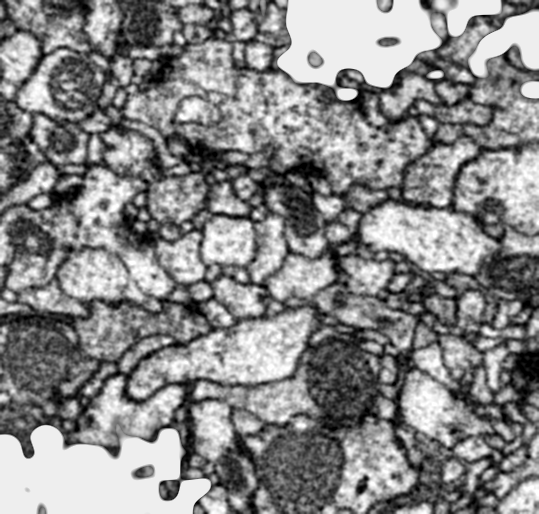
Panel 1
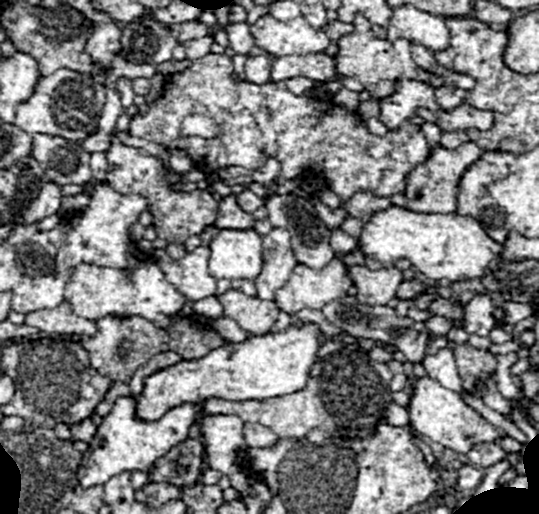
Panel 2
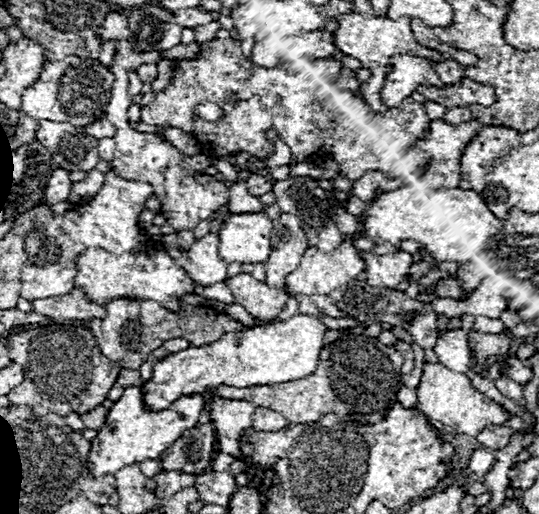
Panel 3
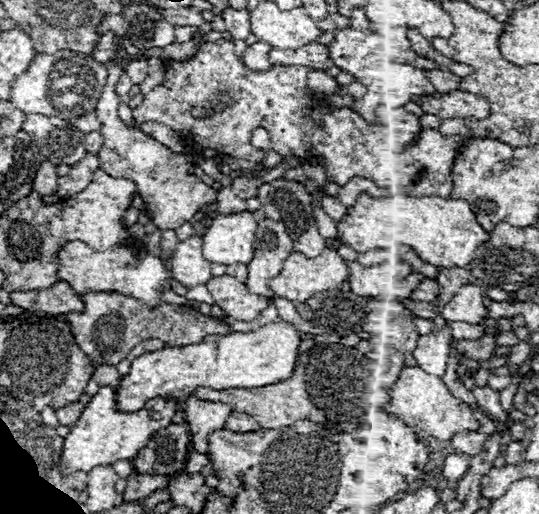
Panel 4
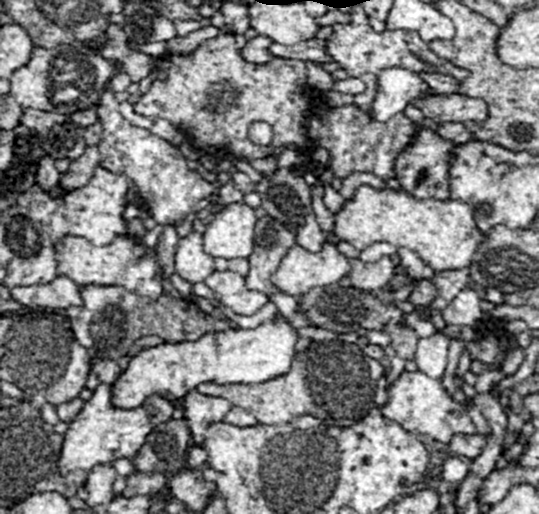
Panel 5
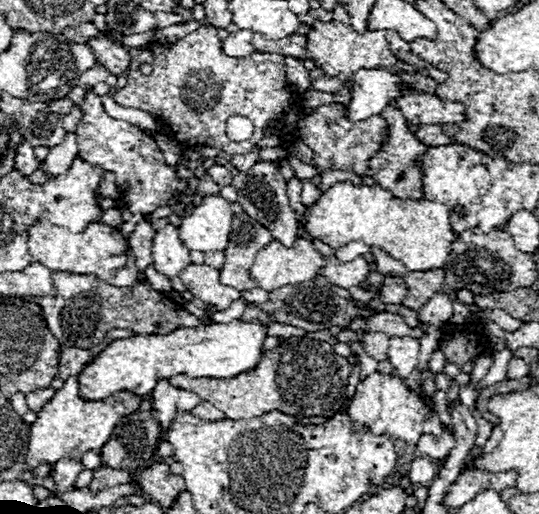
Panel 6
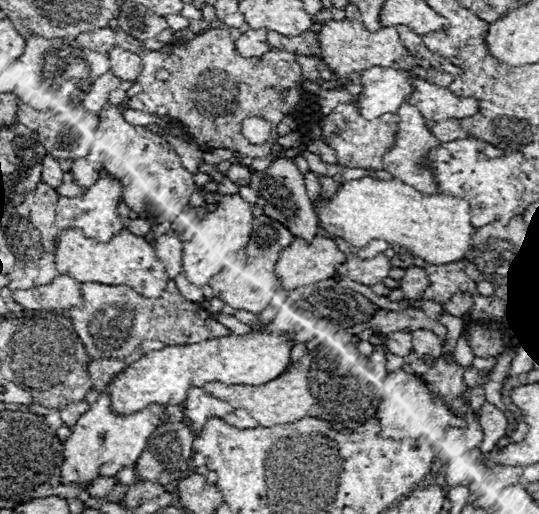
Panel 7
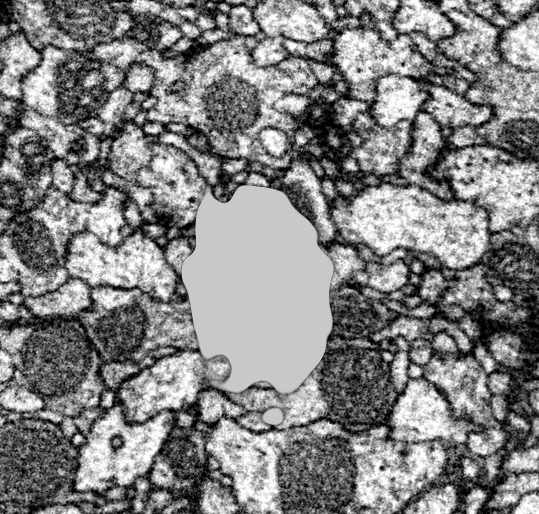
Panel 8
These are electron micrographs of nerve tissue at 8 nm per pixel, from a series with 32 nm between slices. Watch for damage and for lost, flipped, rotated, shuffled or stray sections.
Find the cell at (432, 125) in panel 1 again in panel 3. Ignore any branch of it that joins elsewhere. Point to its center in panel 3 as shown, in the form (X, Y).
(434, 110)

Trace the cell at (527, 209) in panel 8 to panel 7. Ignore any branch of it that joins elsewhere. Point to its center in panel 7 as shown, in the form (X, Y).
(499, 186)

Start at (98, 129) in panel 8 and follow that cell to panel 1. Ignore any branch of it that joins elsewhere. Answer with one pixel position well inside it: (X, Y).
(98, 123)

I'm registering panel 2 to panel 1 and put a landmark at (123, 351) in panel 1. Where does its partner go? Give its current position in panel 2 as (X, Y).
(134, 370)

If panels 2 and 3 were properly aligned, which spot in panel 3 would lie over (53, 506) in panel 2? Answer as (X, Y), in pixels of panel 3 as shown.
(65, 494)

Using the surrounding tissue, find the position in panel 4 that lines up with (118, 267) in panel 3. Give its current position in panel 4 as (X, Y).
(101, 264)

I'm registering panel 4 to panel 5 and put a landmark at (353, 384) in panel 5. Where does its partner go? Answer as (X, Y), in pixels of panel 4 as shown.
(353, 388)

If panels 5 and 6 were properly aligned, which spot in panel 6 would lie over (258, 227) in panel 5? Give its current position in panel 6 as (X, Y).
(234, 222)

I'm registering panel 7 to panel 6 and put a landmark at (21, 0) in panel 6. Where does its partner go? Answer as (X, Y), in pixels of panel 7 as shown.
(34, 8)

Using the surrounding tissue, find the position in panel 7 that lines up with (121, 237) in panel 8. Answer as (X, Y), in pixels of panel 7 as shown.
(110, 231)

